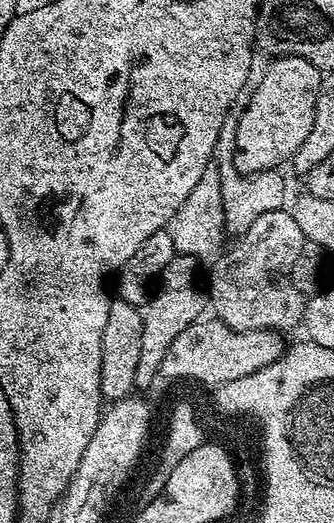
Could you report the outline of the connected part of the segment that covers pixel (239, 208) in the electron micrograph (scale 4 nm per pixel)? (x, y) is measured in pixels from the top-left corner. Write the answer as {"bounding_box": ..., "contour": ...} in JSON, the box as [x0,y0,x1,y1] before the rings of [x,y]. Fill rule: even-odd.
{"bounding_box":[212,115,286,235],"contour":[[[227,115],[222,122],[220,135],[217,144],[214,146],[212,154],[215,169],[221,182],[221,200],[223,212],[223,225],[226,233],[240,235],[251,226],[257,216],[263,212],[280,209],[286,203],[285,200],[285,180],[282,173],[276,170],[266,170],[263,173],[243,175],[237,172],[236,165],[233,164],[233,148],[236,147],[236,115]]]}

